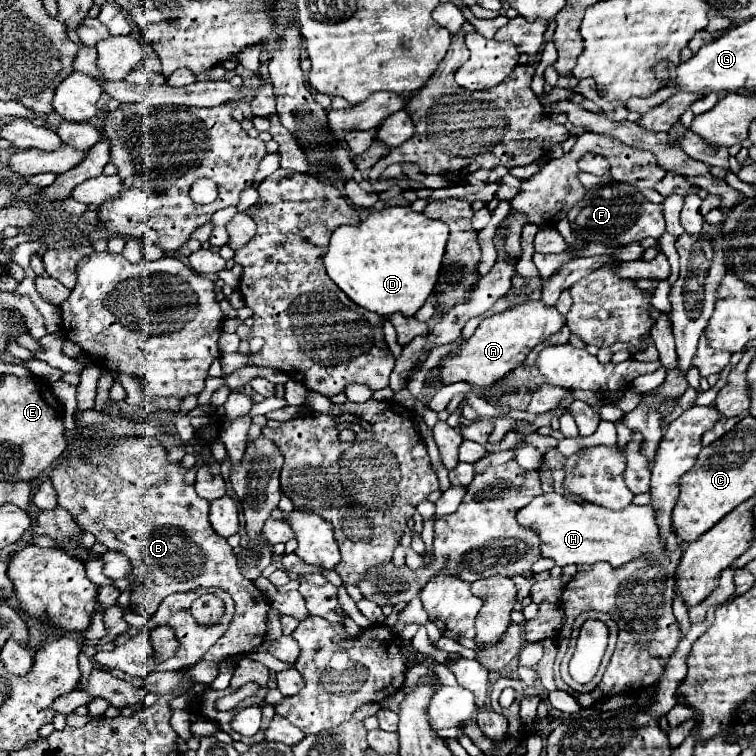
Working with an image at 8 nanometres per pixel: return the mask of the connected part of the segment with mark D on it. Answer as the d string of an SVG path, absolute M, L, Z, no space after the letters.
M387 207L355 227L335 229L323 263L331 281L359 307L383 317L397 311L413 317L439 279L447 237L447 223L427 219L411 207Z

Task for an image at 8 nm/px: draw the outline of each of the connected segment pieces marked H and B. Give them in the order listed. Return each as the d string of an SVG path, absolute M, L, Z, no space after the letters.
M543 493L535 497L529 505L517 511L517 523L521 527L531 527L541 539L541 557L551 559L555 565L593 565L607 561L613 567L639 557L639 555L661 555L661 539L655 523L655 511L651 505L637 507L627 505L625 509L613 511L593 503L571 503L559 493Z
M85 427L73 429L73 439L67 439L67 451L57 459L55 467L49 473L49 479L57 491L59 505L67 509L75 523L87 531L93 533L99 543L103 543L111 551L121 551L131 561L131 607L141 615L155 615L159 603L175 593L175 591L195 591L199 587L221 587L229 595L233 595L235 601L235 613L231 619L229 629L225 635L218 639L215 645L207 651L203 659L211 661L225 661L233 655L247 655L253 653L263 641L265 641L265 619L269 611L269 603L265 595L255 587L253 581L245 579L241 575L241 569L237 567L237 559L231 551L231 545L227 539L219 537L211 523L209 523L209 501L199 497L195 487L191 483L185 483L183 471L197 471L195 467L183 469L179 461L169 461L165 447L153 439L153 437L111 437L105 443L105 449L109 451L101 463L91 463L89 453L89 433Z

